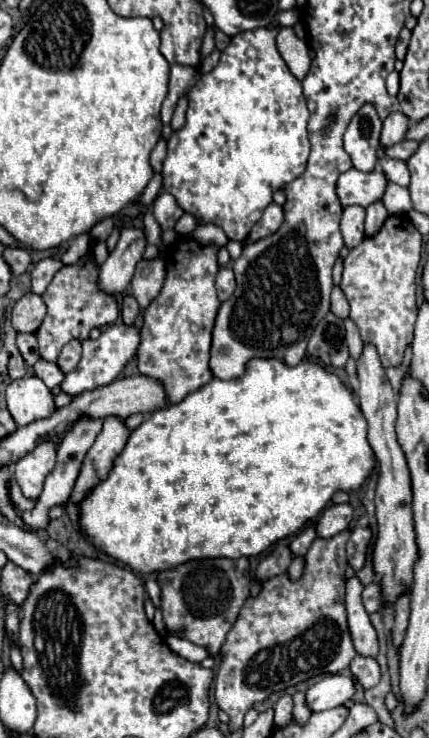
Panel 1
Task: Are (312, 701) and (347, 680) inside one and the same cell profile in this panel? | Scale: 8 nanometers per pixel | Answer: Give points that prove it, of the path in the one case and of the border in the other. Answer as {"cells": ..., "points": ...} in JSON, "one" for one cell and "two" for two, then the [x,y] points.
{"cells":"one","points":[[312,696]]}

